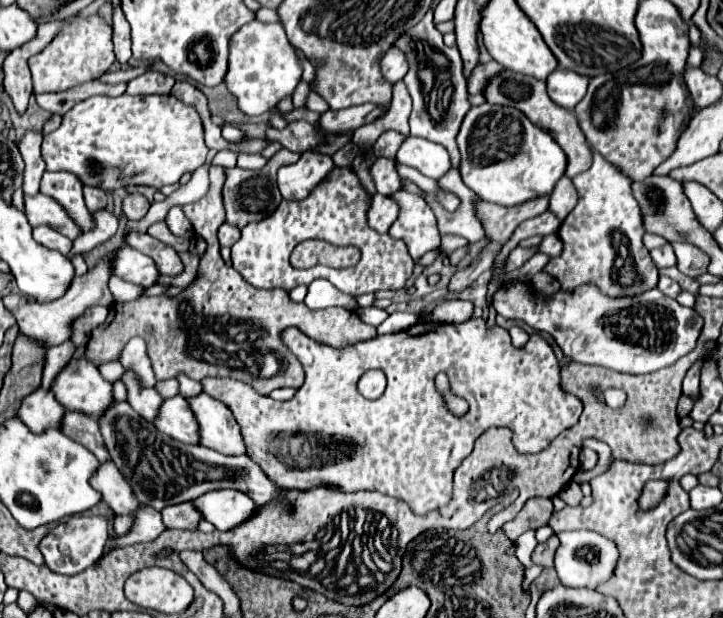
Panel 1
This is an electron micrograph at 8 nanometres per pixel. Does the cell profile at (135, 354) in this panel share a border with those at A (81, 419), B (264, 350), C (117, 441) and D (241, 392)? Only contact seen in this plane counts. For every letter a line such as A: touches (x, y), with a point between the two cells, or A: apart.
A: apart
B: touches (147, 353)
C: apart
D: apart

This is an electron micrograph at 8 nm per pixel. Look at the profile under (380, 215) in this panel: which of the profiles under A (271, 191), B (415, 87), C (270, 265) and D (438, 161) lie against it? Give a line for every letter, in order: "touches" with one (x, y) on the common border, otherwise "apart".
A: apart
B: apart
C: touches (367, 219)
D: apart

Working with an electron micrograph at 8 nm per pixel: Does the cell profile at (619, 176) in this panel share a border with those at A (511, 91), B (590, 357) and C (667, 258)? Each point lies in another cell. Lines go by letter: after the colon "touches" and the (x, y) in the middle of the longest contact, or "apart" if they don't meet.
A: touches (588, 166)
B: touches (607, 293)
C: touches (652, 260)

